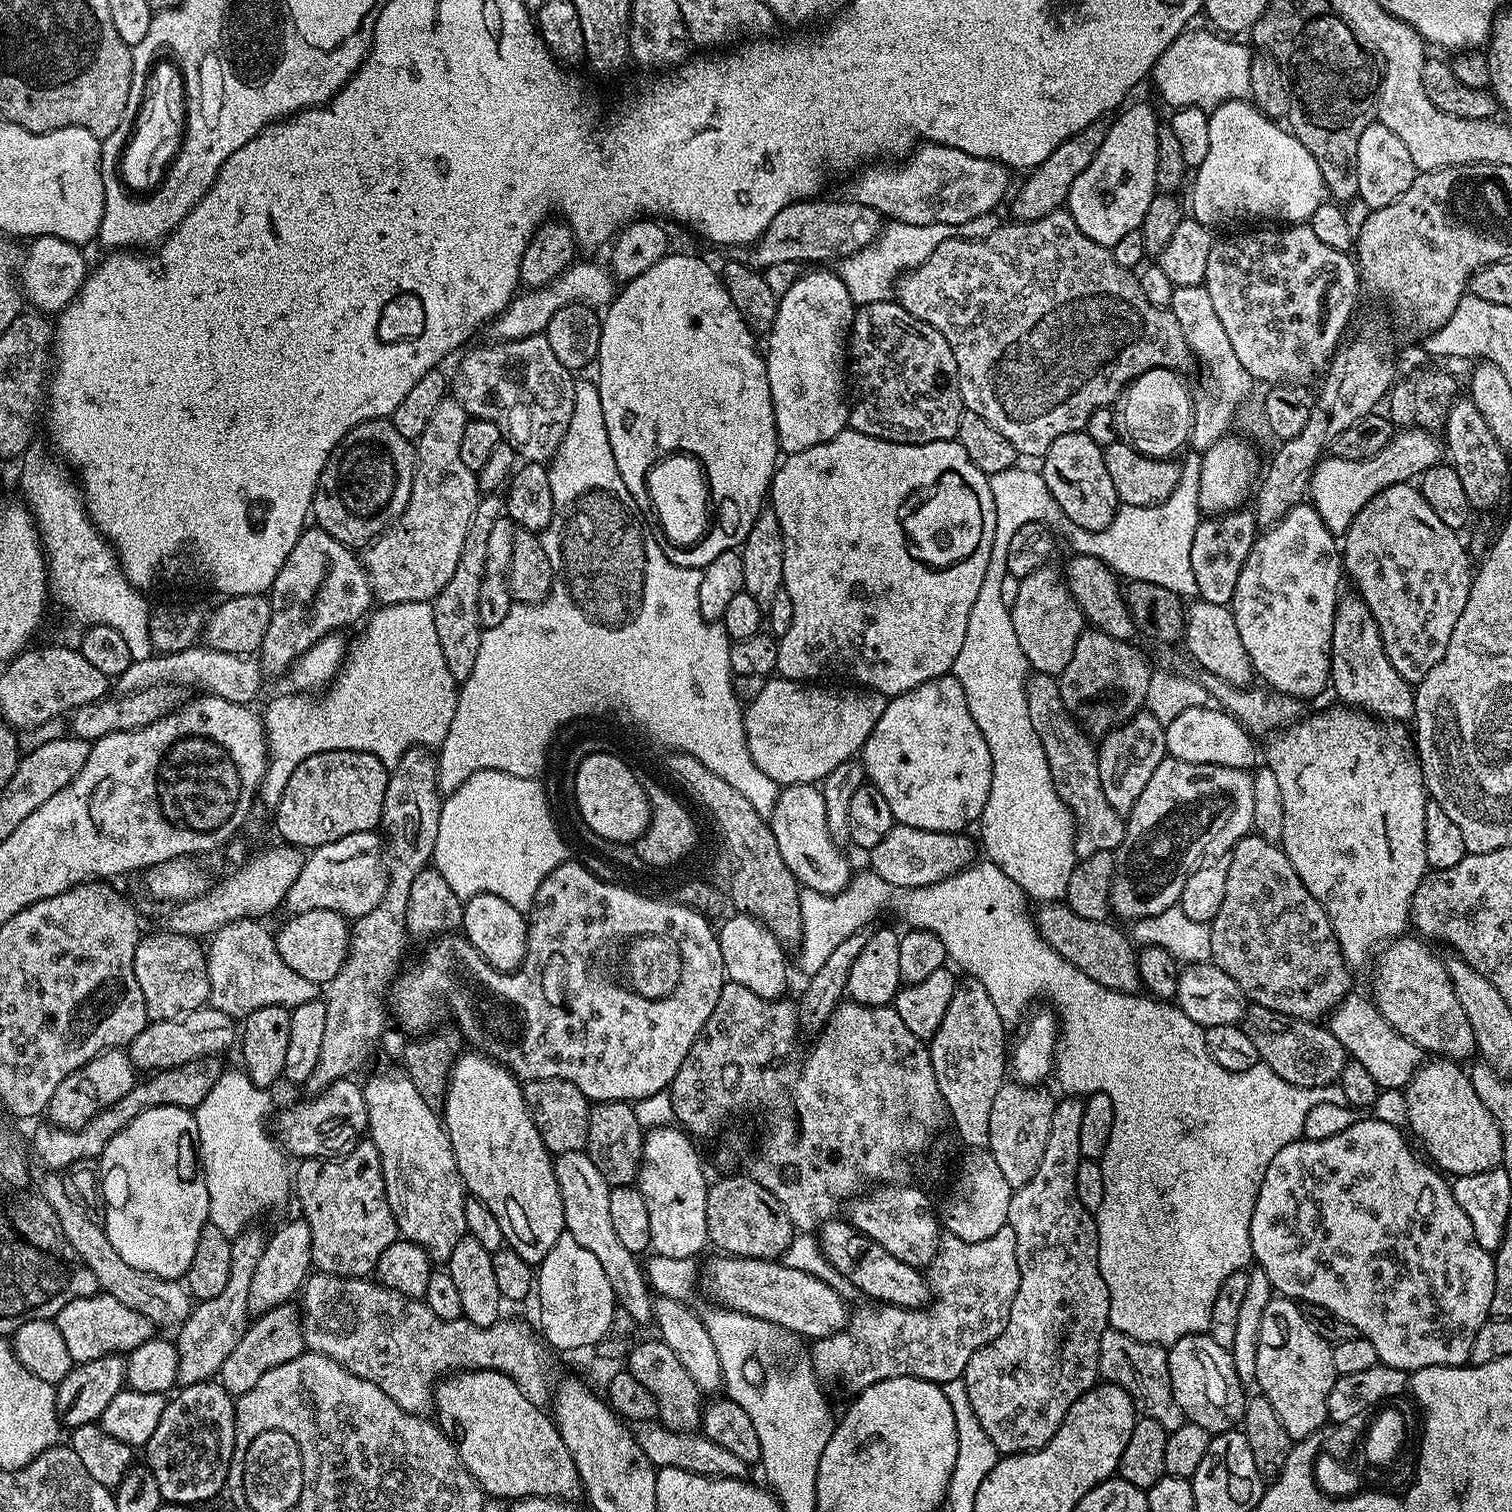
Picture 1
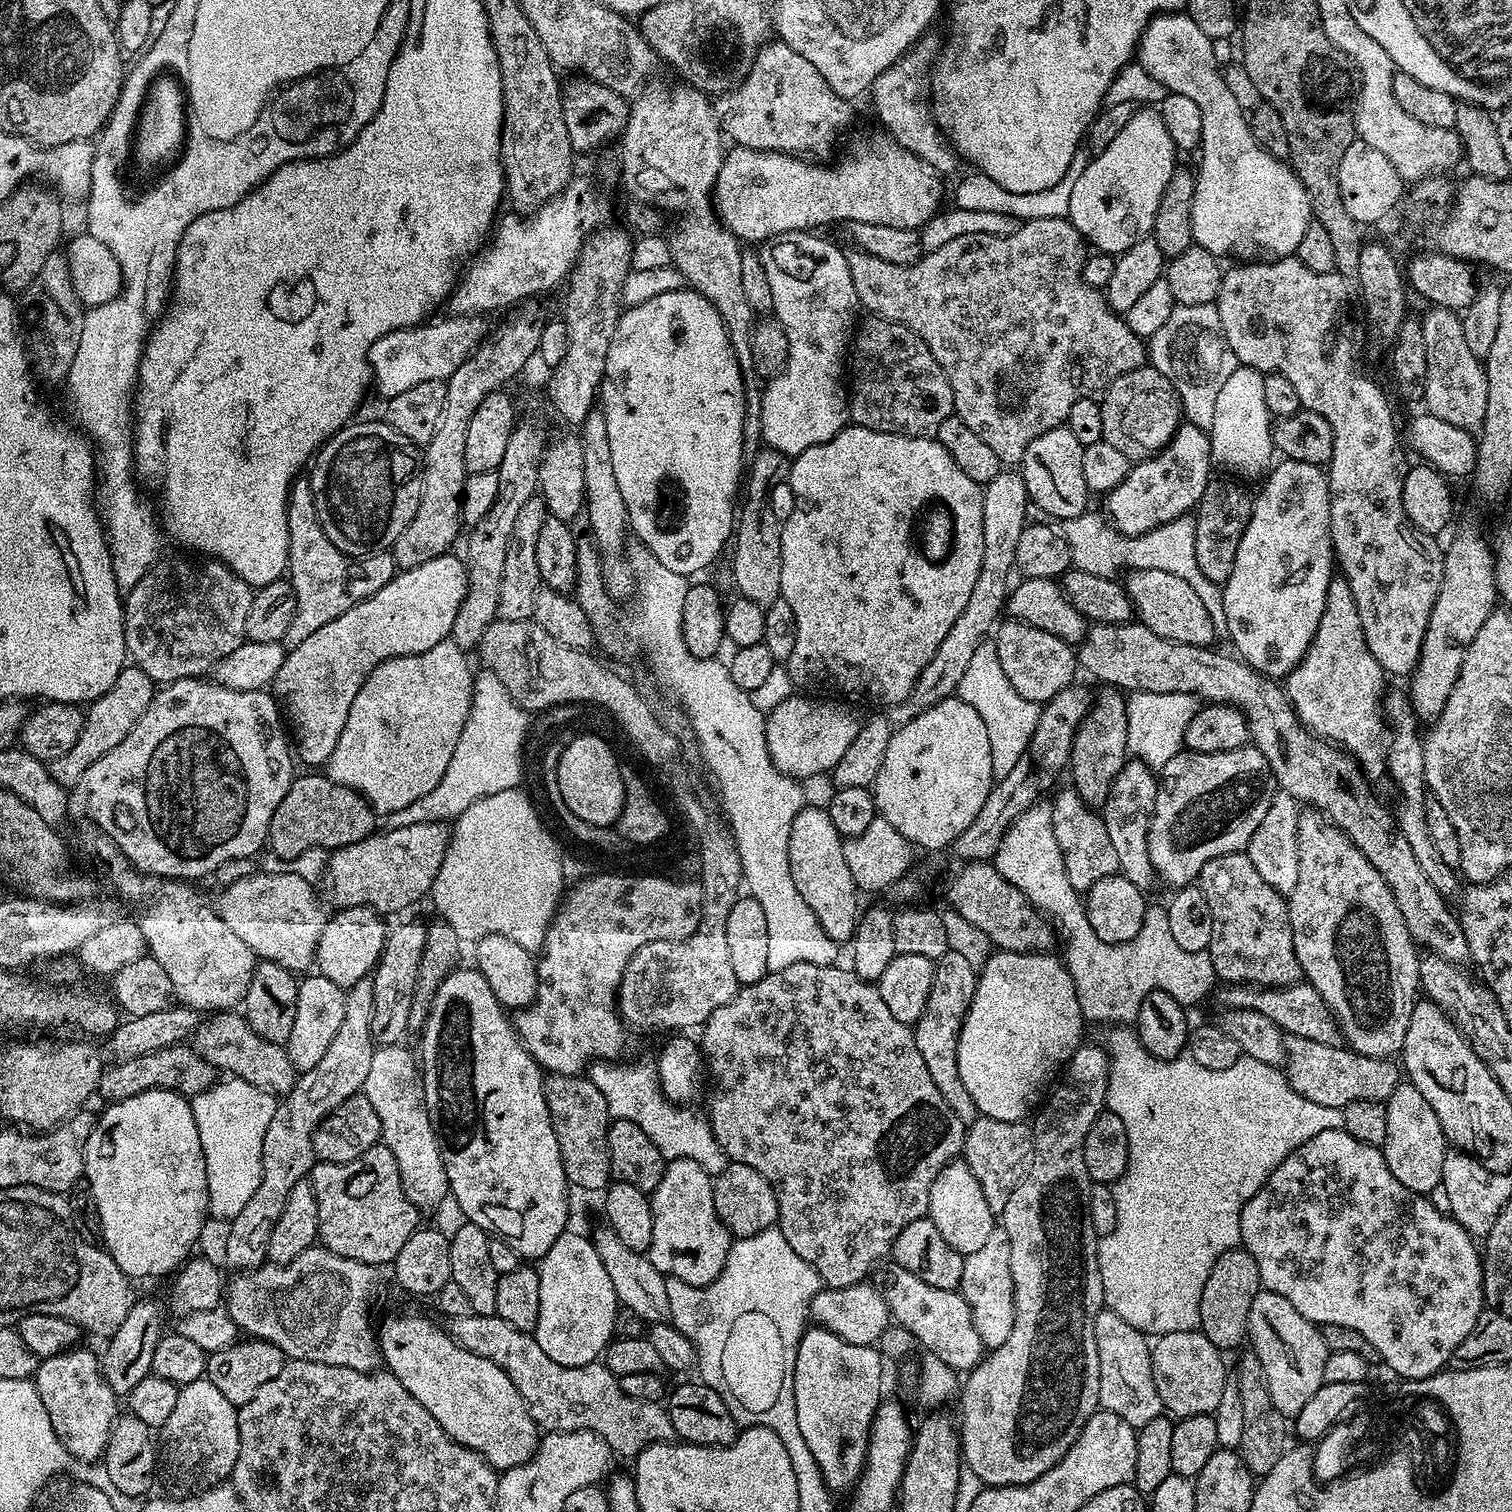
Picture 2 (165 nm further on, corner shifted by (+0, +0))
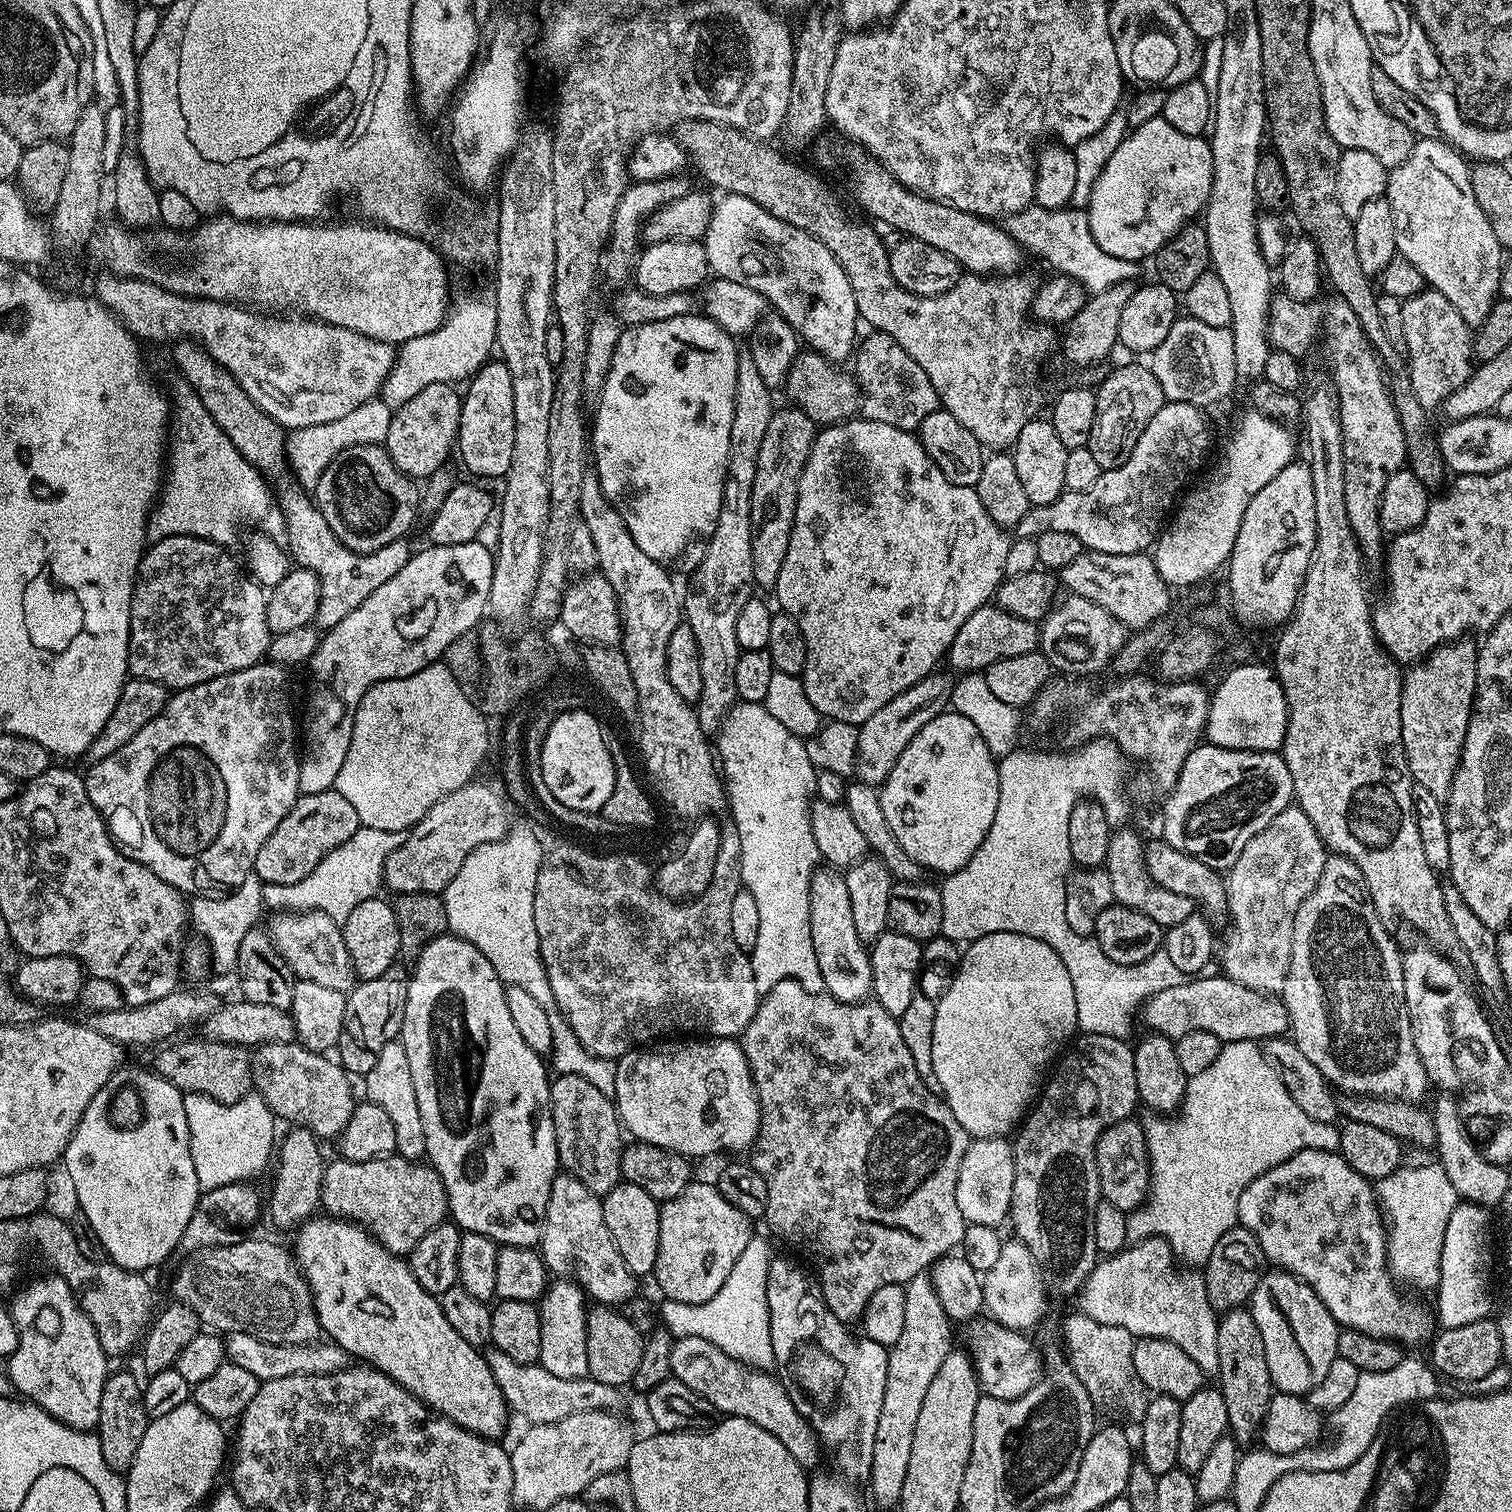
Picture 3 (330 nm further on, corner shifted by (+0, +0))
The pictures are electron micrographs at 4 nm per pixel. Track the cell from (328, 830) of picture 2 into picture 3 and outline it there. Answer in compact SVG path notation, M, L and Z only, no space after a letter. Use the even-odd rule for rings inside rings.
M335 790L322 794L301 794L294 806L274 826L274 834L262 842L258 858L254 858L252 871L263 885L292 885L301 882L335 847L349 841L361 828L354 806Z

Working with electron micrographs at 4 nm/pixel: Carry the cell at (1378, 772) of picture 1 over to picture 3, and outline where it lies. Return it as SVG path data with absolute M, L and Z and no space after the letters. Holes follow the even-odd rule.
M1329 855L1328 860L1324 863L1322 878L1318 878L1314 890L1306 898L1306 902L1302 902L1294 920L1292 957L1290 958L1288 981L1284 984L1282 999L1288 1011L1291 1039L1296 1042L1298 1049L1302 1050L1302 1053L1314 1062L1314 1066L1321 1071L1328 1084L1344 1094L1367 1094L1386 1100L1404 1100L1407 1104L1419 1105L1420 1099L1427 1094L1428 1088L1430 1089L1430 1081L1422 1066L1422 1058L1418 1058L1418 1050L1414 1046L1414 1034L1410 1026L1410 1014L1406 1010L1406 990L1402 978L1404 958L1401 949L1396 949L1396 944L1392 941L1388 928L1389 925L1376 913L1372 899L1368 896L1368 890L1365 888L1362 878L1362 870L1358 870L1356 863L1346 856Z

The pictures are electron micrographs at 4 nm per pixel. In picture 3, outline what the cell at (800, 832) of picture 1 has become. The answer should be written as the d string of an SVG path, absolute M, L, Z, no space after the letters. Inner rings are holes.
M831 866L817 867L810 882L810 938L814 942L814 958L818 958L818 970L822 974L824 991L835 1000L858 1004L872 996L872 967L869 949L858 938L854 917L850 911L850 890L846 890L843 875Z

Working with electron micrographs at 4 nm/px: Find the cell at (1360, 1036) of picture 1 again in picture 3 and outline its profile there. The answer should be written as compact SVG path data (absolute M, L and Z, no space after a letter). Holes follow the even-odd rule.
M1223 974L1208 975L1185 979L1178 986L1170 986L1170 990L1162 990L1162 994L1150 997L1142 1009L1142 1017L1144 1016L1144 1024L1148 1030L1169 1036L1173 1042L1198 1030L1214 1034L1214 1038L1221 1042L1265 1042L1283 1037L1289 1031L1288 1011L1283 999L1250 990Z

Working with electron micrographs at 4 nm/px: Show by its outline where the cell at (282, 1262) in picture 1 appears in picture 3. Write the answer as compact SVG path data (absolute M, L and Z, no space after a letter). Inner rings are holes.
M303 1126L293 1127L292 1132L283 1133L278 1144L278 1160L280 1165L276 1168L276 1177L272 1180L272 1193L266 1196L266 1216L272 1219L276 1228L299 1229L306 1220L317 1215L321 1207L322 1178L326 1167L326 1159L320 1153L318 1137L310 1128Z

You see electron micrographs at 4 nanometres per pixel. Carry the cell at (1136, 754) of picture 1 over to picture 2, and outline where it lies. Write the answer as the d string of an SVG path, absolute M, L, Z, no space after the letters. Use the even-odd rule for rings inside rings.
M1129 758L1125 760L1122 770L1118 770L1102 809L1106 834L1110 834L1110 842L1118 853L1119 875L1134 882L1134 886L1138 886L1141 890L1148 890L1148 887L1158 880L1148 853L1148 831L1157 787L1157 773L1143 760Z

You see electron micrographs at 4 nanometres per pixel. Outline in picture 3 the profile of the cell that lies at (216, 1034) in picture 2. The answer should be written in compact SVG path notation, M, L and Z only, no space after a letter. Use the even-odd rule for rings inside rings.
M270 1042L261 1044L252 1052L252 1086L260 1097L268 1103L273 1116L281 1121L289 1120L289 1125L312 1129L317 1137L339 1137L340 1131L350 1122L352 1111L356 1109L357 1097L352 1097L352 1084L349 1073L335 1059L325 1053L312 1052L299 1042L282 1044Z

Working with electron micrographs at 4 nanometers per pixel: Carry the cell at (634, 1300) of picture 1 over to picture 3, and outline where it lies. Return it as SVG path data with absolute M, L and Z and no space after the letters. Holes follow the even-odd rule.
M693 1335L677 1337L673 1341L670 1364L672 1376L696 1394L701 1394L702 1398L716 1408L717 1413L746 1418L755 1425L762 1426L782 1442L801 1468L812 1470L818 1466L816 1464L822 1457L819 1436L798 1413L784 1384L773 1373L748 1367L730 1358L712 1342Z

